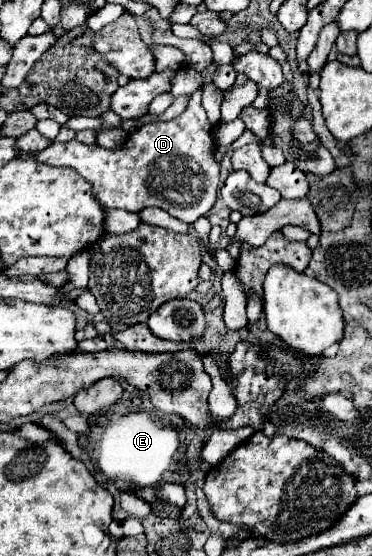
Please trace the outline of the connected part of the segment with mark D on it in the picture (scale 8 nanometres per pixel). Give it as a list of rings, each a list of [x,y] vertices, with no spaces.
[[[211,63],[201,72],[203,85],[193,93],[179,117],[167,123],[143,125],[127,137],[123,149],[105,149],[97,143],[83,145],[71,139],[69,143],[51,143],[37,155],[37,161],[77,171],[93,187],[93,197],[103,209],[139,213],[145,207],[159,207],[189,225],[195,223],[213,209],[219,189],[219,165],[213,161],[213,127],[201,105],[203,86],[212,83],[216,69],[217,64]]]

